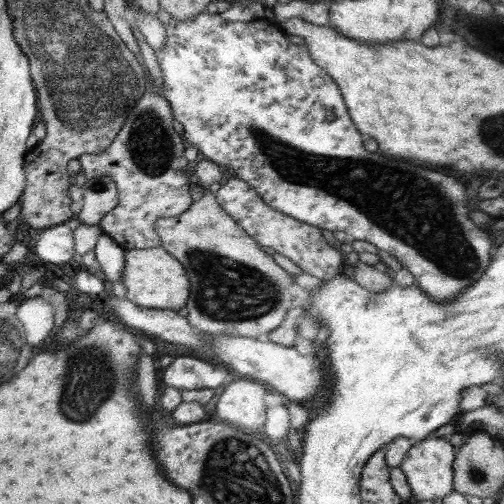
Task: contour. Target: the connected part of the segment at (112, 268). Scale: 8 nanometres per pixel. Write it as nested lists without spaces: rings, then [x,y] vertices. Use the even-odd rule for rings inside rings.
[[[101,232],[93,251],[100,263],[104,281],[121,280],[125,267],[125,250],[111,236]]]

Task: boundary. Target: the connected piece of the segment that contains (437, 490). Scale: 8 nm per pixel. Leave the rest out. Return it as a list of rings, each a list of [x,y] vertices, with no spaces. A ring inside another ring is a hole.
[[[442,438],[424,439],[414,443],[400,463],[411,493],[420,501],[444,498],[453,491],[454,446]]]

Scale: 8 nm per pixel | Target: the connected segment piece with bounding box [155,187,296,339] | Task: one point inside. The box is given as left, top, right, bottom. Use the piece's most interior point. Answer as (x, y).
(237, 288)

